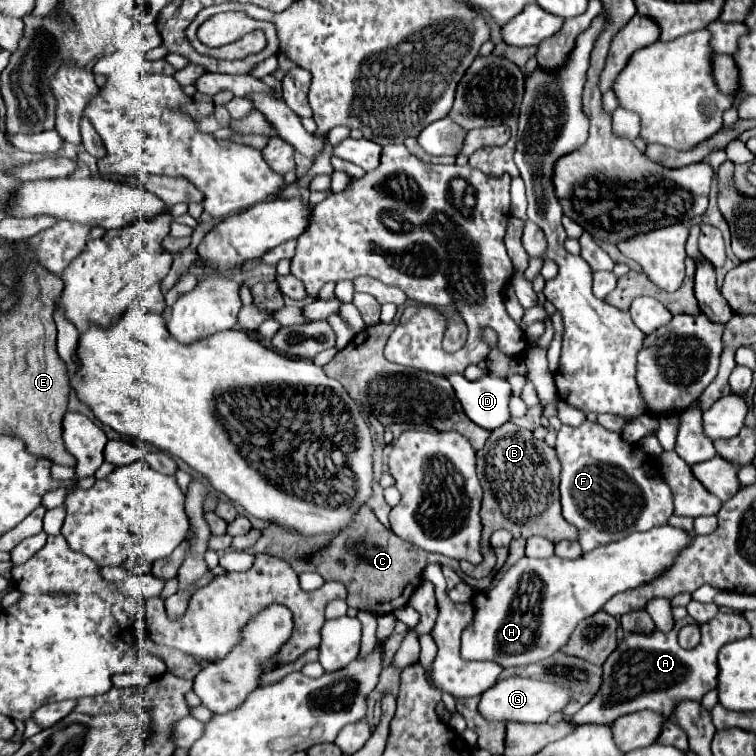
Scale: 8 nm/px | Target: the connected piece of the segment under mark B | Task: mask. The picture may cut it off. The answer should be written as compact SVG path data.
M512 421L504 423L496 431L490 431L484 447L476 451L478 461L478 479L484 489L482 499L482 539L480 539L480 553L484 561L480 565L472 565L468 561L460 561L460 569L474 577L486 577L492 573L496 565L496 557L490 551L490 535L496 529L506 529L514 537L532 537L542 535L552 543L560 539L576 541L576 529L568 525L560 513L560 461L556 457L556 449L550 447L544 439L536 439L530 429L518 427Z

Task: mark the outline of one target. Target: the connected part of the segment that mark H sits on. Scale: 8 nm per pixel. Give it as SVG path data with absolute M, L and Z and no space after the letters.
M666 525L600 545L578 559L562 559L558 555L548 559L522 557L488 589L488 593L480 591L474 595L474 617L462 633L462 659L518 667L554 655L568 641L578 621L598 613L612 595L658 577L674 563L678 551L688 541L690 537L686 531Z

